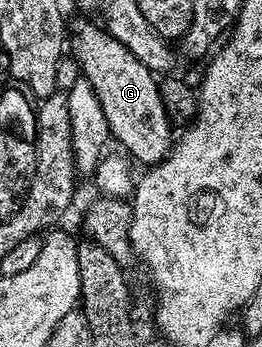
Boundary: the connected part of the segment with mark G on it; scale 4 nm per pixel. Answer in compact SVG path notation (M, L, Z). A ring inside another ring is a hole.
M87 18L79 19L83 20L69 28L69 52L79 63L82 79L93 86L101 110L105 110L111 140L119 143L132 161L140 160L143 166L160 164L171 151L173 125L167 116L167 107L161 102L156 73L141 66L141 62L137 62L117 38L110 36L106 28L98 23L90 24Z

